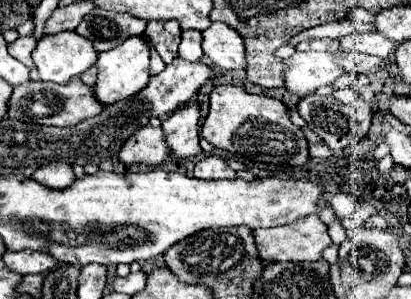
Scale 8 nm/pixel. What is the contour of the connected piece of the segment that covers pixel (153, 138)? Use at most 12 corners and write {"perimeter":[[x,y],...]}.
{"perimeter":[[154,117],[126,139],[124,163],[158,167],[168,159],[162,121]]}

